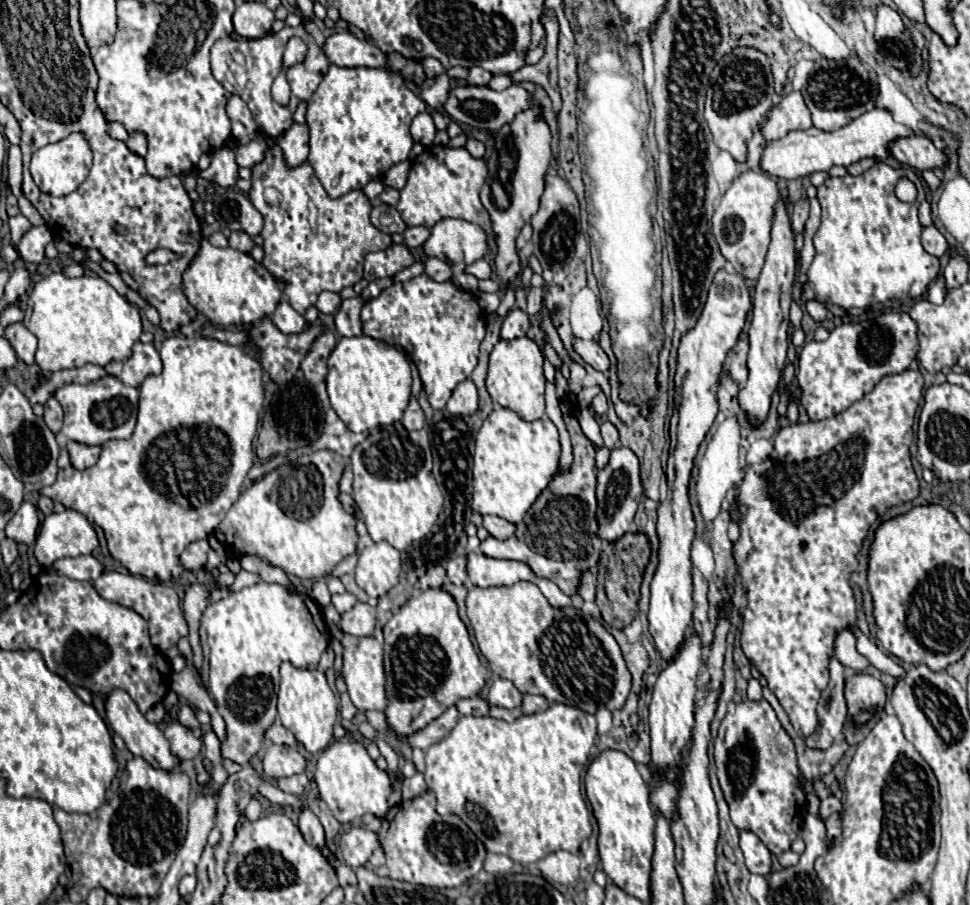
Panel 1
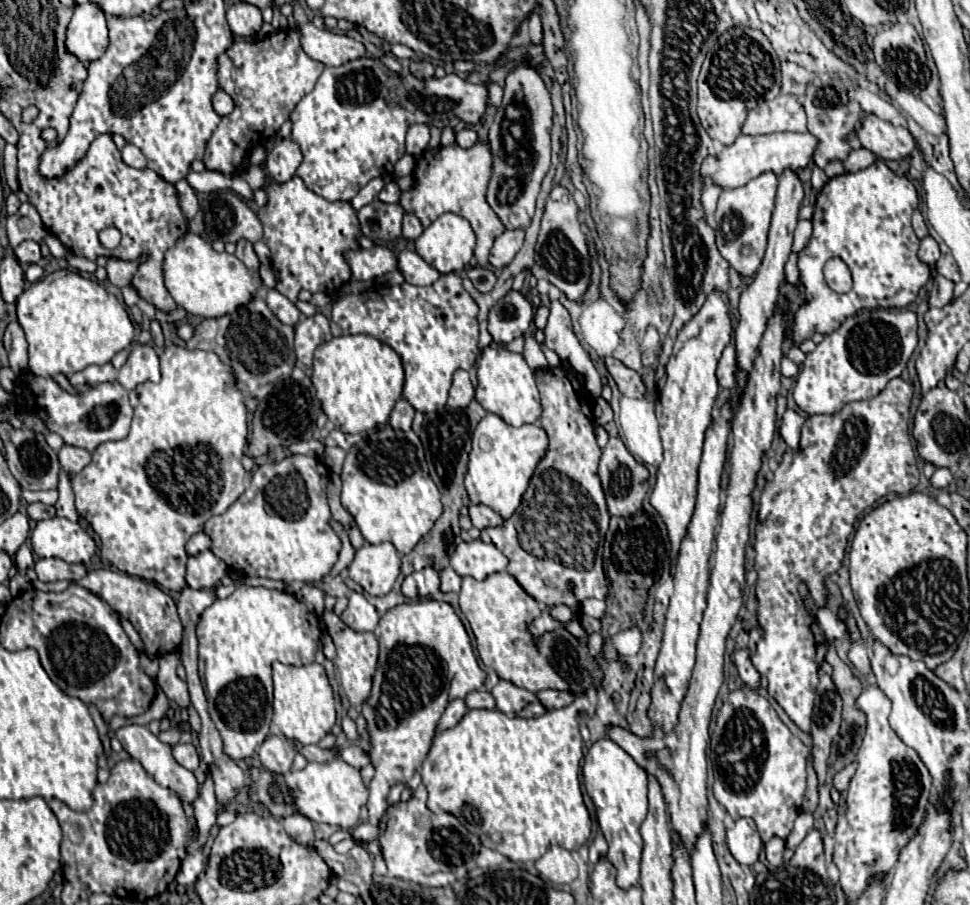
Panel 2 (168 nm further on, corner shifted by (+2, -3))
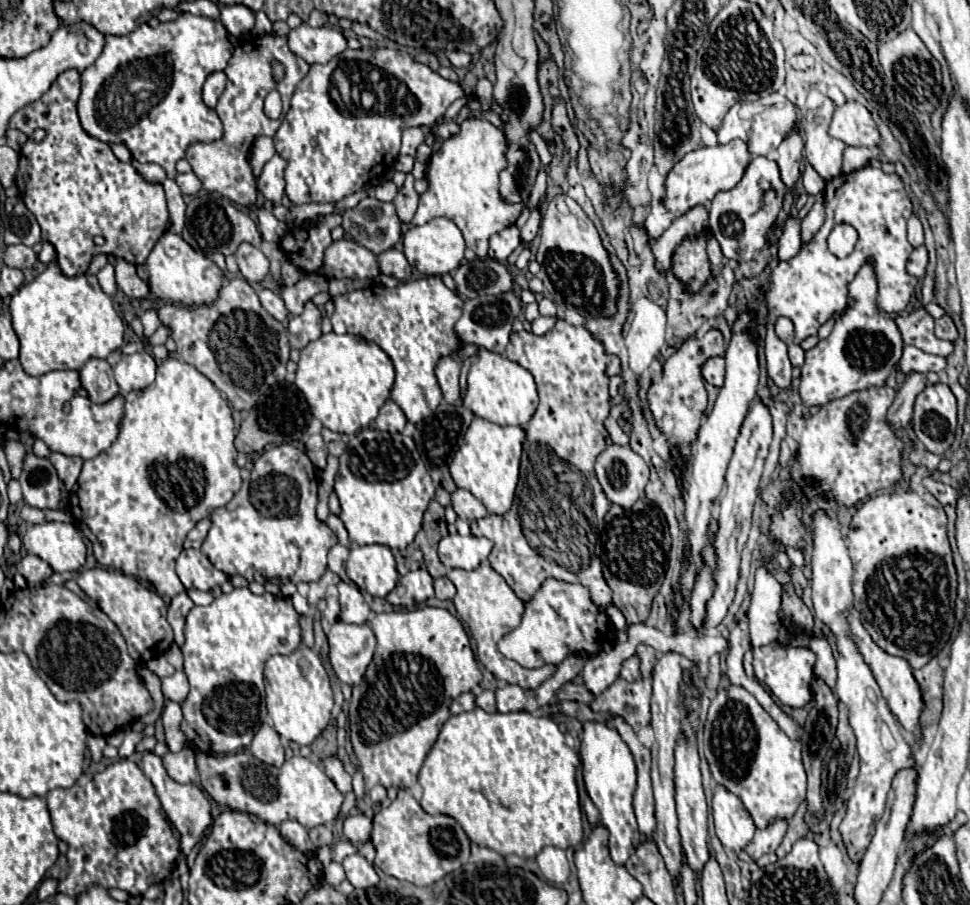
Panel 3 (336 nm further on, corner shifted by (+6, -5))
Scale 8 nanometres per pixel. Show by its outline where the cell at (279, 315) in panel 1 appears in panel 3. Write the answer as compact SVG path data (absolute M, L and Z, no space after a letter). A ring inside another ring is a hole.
M262 289L258 295L260 295L262 307L264 307L274 319L278 319L278 321L286 321L286 319L288 319L288 311L286 311L284 301L282 301L282 297L280 297L278 293L274 293L274 291L270 291L270 289Z

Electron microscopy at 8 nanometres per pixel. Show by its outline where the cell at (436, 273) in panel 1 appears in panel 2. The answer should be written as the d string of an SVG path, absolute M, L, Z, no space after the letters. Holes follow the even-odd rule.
M408 249L398 255L398 269L412 285L432 285L440 277L440 273L432 265L428 265L418 253Z

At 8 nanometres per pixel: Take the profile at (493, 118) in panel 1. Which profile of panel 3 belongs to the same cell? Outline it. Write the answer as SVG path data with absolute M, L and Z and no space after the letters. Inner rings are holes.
M346 49L332 57L326 65L310 65L306 77L296 85L292 95L292 105L274 135L276 153L286 159L286 195L292 203L336 203L356 191L360 191L368 181L384 175L396 161L400 151L402 131L408 127L432 127L442 119L446 109L464 97L458 83L446 81L428 65L414 61L406 51L398 49ZM354 87L358 91L372 91L376 103L370 111L364 111L360 103L354 101Z

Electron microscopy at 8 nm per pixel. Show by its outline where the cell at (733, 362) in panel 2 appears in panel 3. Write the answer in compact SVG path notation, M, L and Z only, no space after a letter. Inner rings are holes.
M712 357L708 359L702 367L702 377L714 385L714 387L722 387L724 383L724 359L722 357Z

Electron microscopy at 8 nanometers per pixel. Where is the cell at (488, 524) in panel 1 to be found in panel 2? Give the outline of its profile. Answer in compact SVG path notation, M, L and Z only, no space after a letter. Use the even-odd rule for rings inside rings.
M470 505L470 519L472 519L472 525L478 527L478 529L486 529L486 527L502 527L504 525L504 519L492 511L490 507L486 505Z

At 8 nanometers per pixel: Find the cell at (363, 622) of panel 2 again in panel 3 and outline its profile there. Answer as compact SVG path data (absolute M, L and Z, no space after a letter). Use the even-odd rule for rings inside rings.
M340 581L338 591L340 591L340 605L342 605L340 619L346 621L346 623L366 623L370 607L364 601L358 587Z

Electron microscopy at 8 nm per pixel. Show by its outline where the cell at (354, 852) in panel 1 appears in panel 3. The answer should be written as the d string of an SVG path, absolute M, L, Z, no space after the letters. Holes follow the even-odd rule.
M354 853L354 855L348 855L344 861L344 871L346 871L346 877L348 881L354 885L354 887L362 887L362 889L368 889L368 887L374 887L378 885L378 873L374 869L372 863L368 863L362 855Z

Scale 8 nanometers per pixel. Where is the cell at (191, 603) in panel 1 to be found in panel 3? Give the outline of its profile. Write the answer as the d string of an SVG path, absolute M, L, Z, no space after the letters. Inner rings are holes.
M180 593L172 599L170 607L168 607L168 623L172 625L174 629L174 641L178 645L182 645L182 639L184 639L184 619L188 615L188 611L194 607L192 599L186 595L186 593Z

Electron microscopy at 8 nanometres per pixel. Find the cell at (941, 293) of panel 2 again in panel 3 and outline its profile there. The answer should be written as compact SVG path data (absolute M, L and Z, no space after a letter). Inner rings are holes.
M924 307L908 315L896 315L894 321L898 325L904 345L914 345L926 353L942 357L952 353L952 343L946 343L934 335L934 319L926 313Z

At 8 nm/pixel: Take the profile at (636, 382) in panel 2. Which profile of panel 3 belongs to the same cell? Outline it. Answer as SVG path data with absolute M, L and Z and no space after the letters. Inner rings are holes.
M718 329L708 331L702 339L690 337L686 343L682 343L682 347L666 361L662 379L653 381L648 391L649 409L654 413L658 427L662 431L670 433L670 445L678 447L678 451L672 453L668 463L682 467L682 471L688 471L690 445L696 439L696 431L700 427L700 417L708 403L708 393L704 387L700 367L710 357L724 357L722 333Z

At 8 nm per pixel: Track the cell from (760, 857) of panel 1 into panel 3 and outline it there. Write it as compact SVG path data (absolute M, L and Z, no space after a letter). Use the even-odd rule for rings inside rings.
M716 785L712 797L712 815L716 825L716 835L722 845L734 853L742 851L754 835L754 821L746 811L744 803L730 793L726 787Z

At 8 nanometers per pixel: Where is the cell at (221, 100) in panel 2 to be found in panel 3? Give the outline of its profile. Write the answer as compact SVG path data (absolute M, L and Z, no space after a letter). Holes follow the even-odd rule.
M214 71L208 75L208 79L204 83L204 103L208 107L216 107L216 101L222 95L224 85L226 85L226 73L224 71Z

